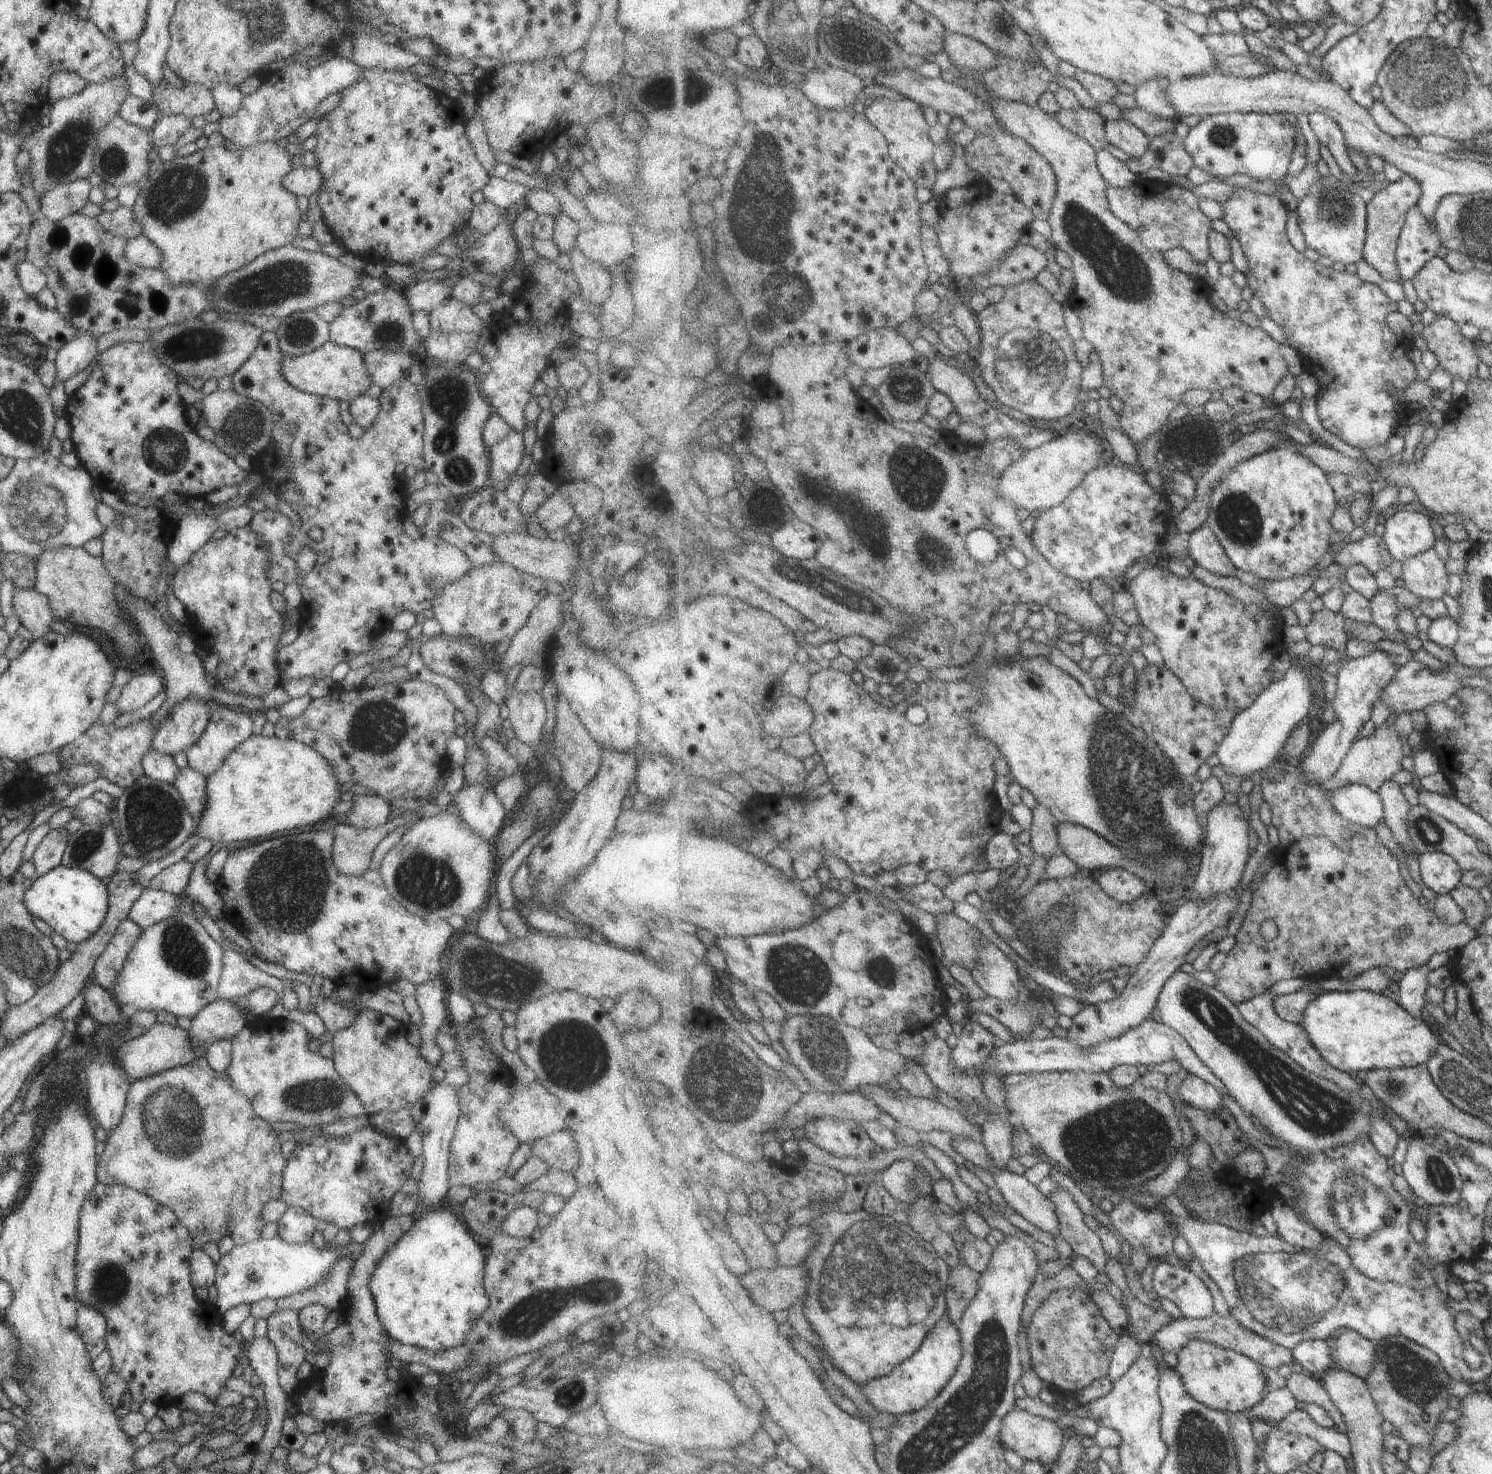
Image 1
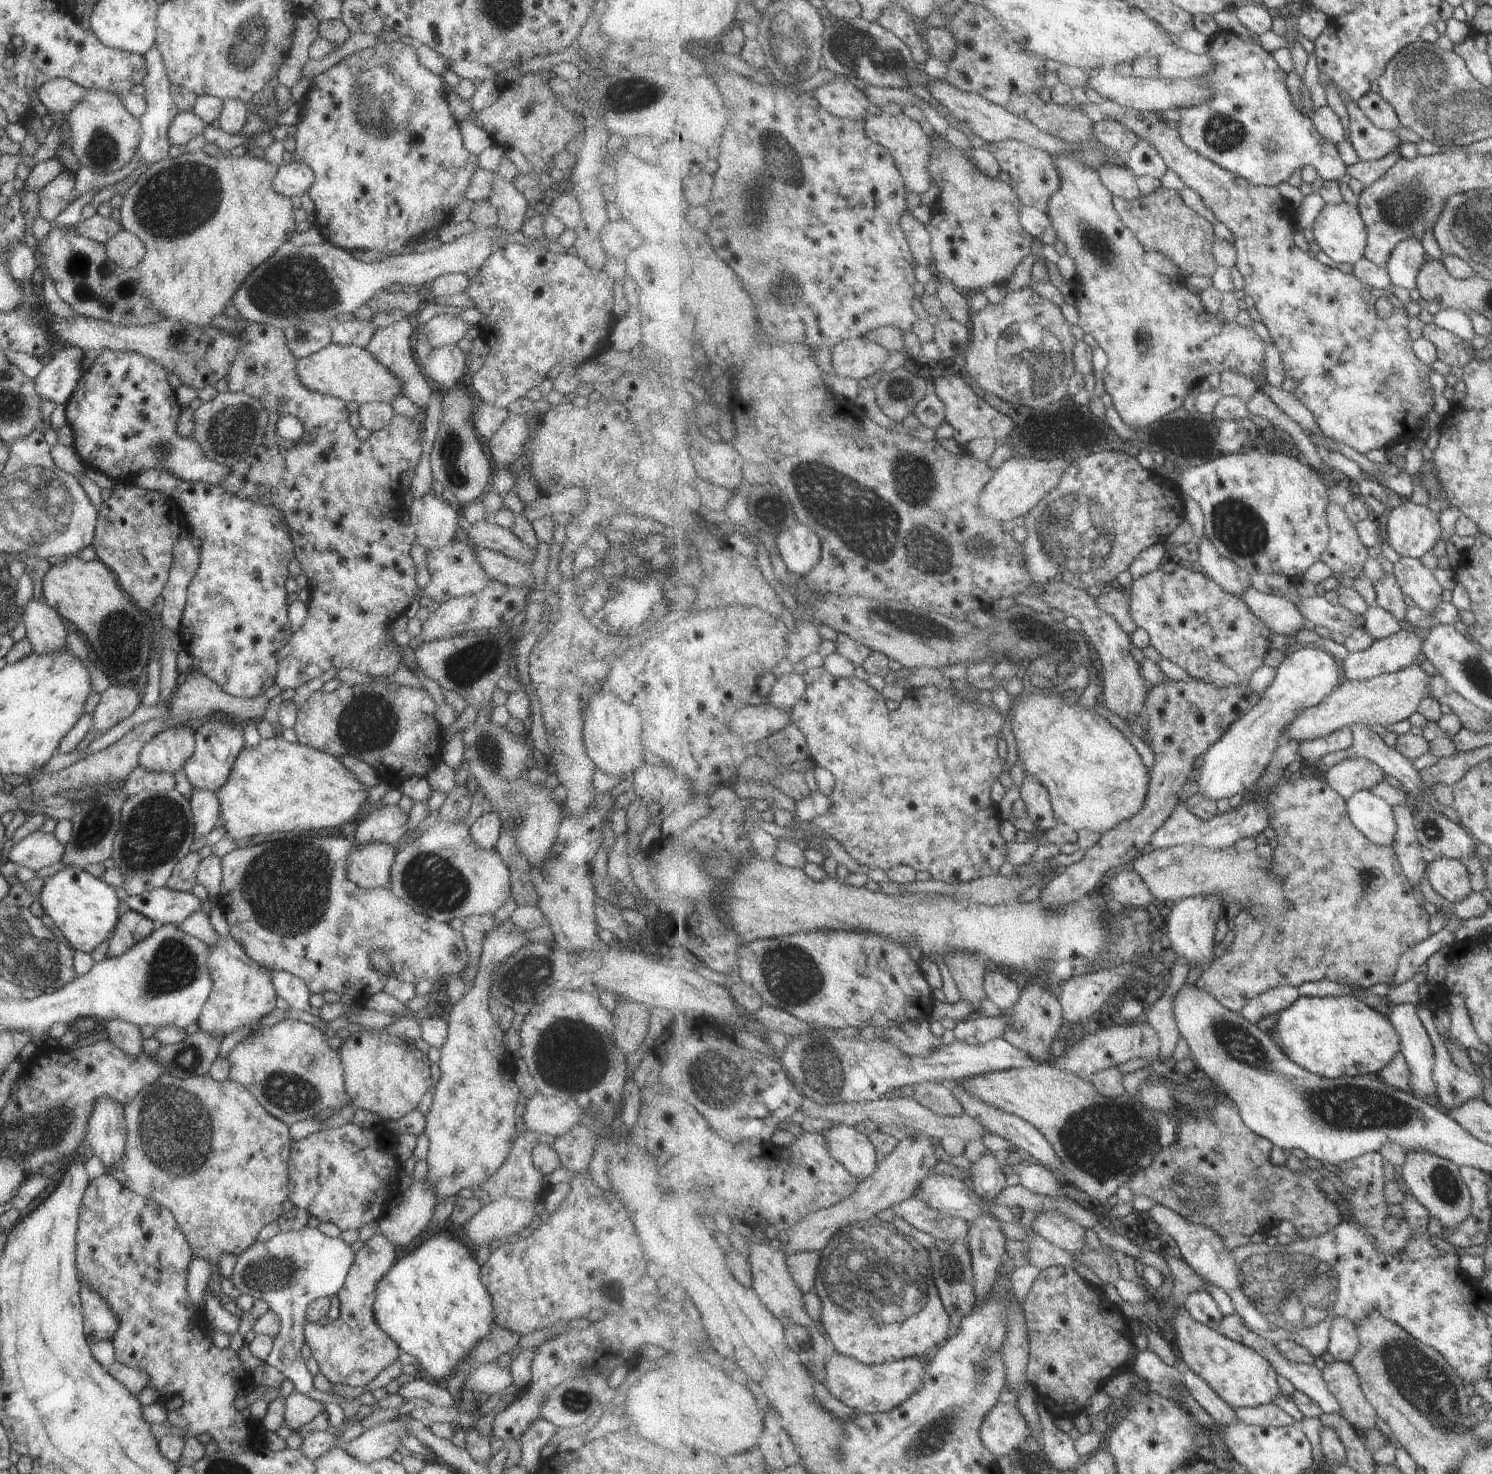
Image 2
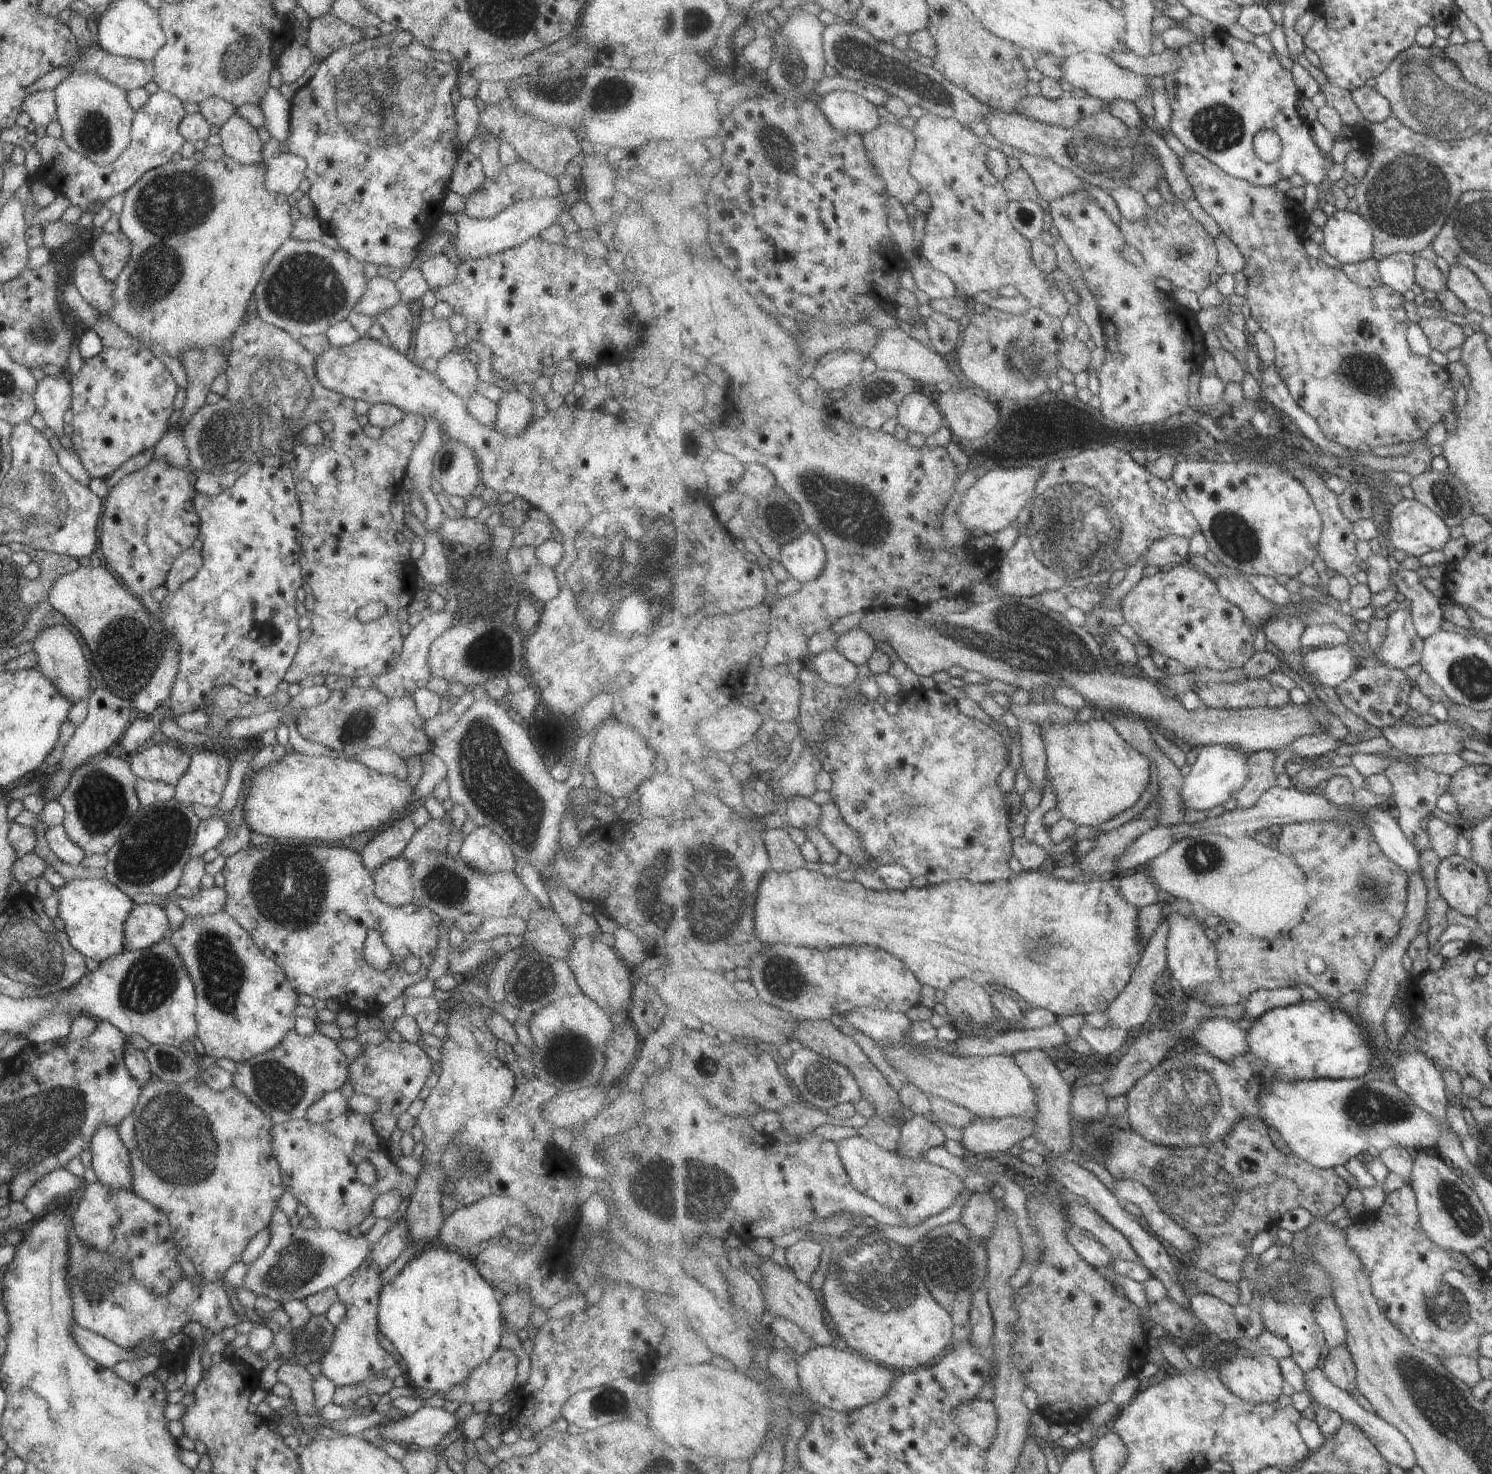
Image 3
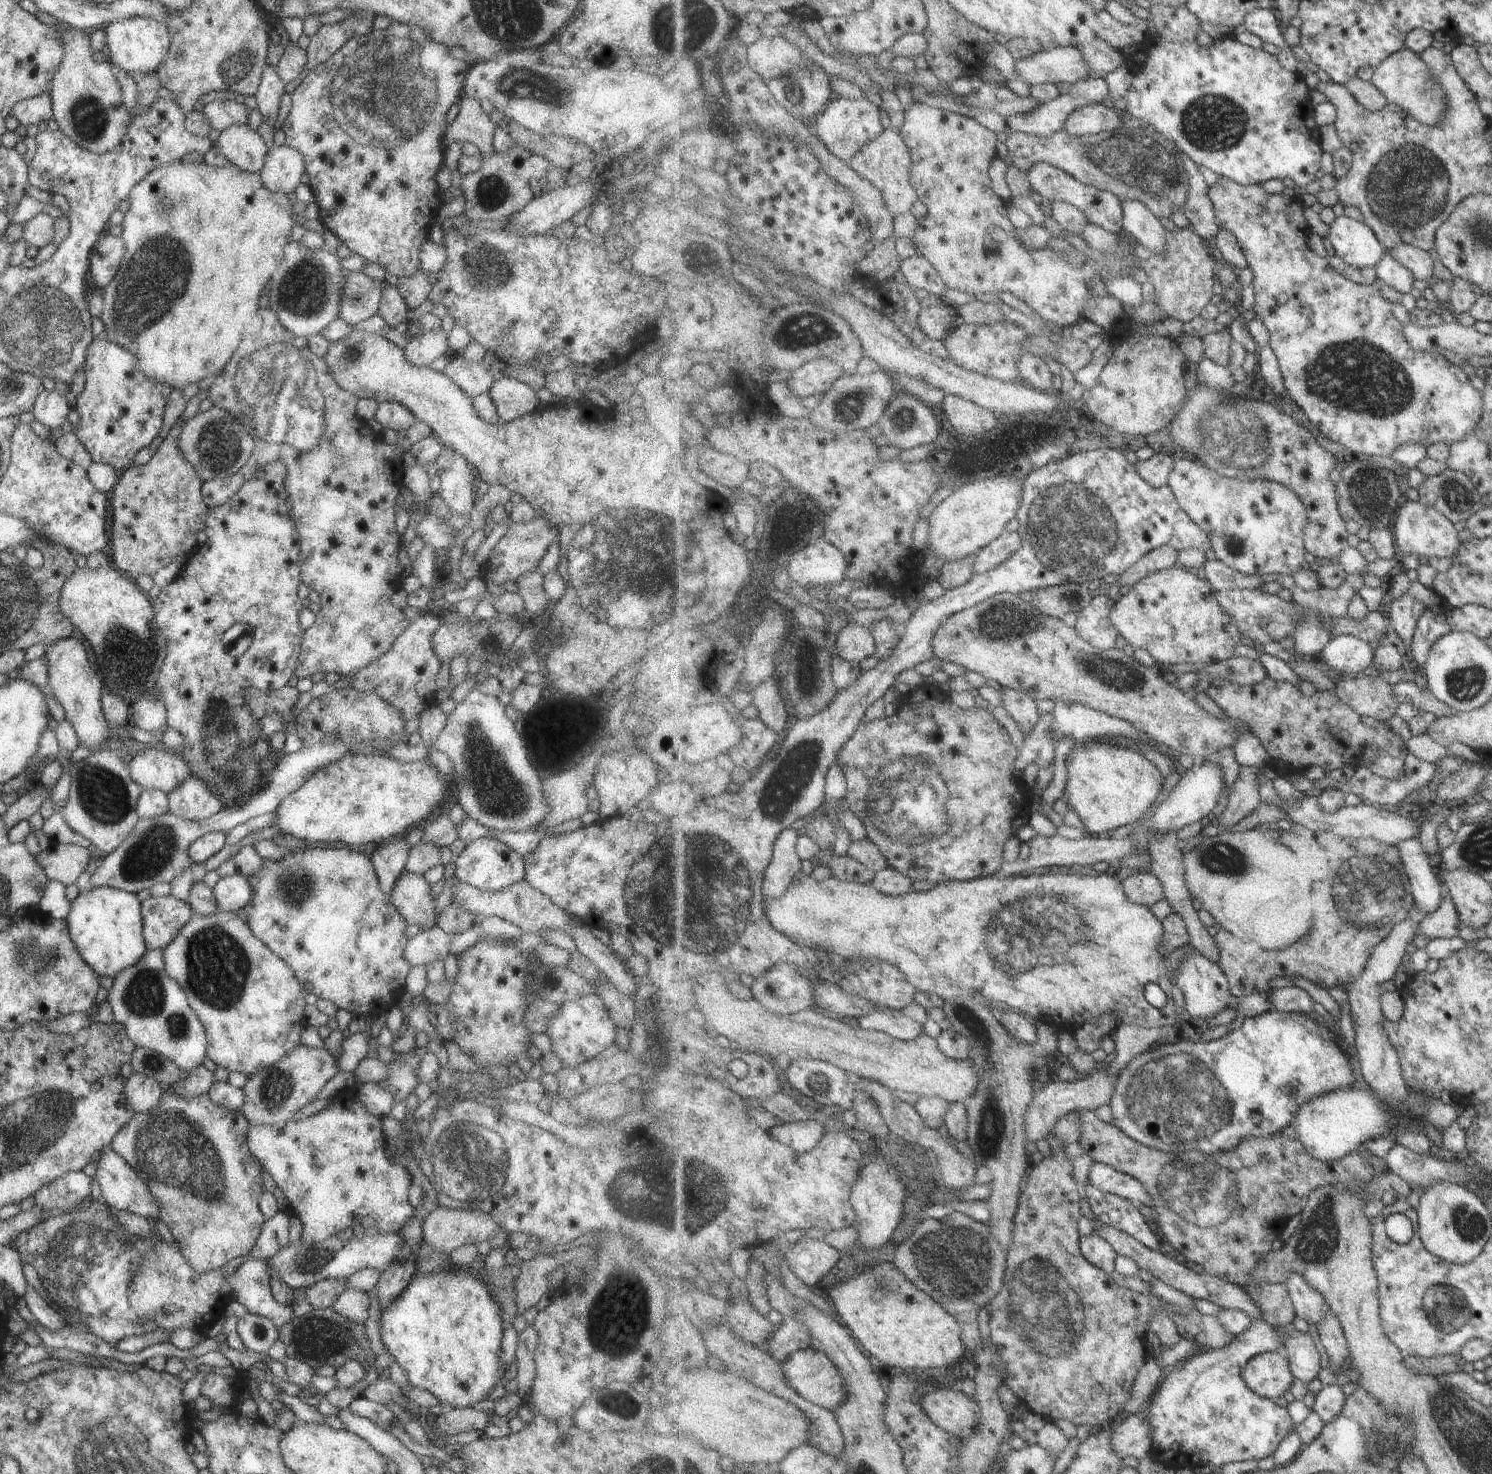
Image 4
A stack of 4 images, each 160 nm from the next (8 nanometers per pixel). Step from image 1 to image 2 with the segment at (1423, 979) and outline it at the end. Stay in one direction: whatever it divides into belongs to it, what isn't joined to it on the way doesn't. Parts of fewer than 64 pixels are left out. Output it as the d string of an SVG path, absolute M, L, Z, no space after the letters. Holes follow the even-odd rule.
M1414 1004L1396 1005L1389 1018L1402 1038L1402 1053L1412 1070L1414 1092L1426 1101L1430 1098L1438 1098L1440 1088L1434 1078L1436 1050L1433 1039L1418 1014L1418 1006Z

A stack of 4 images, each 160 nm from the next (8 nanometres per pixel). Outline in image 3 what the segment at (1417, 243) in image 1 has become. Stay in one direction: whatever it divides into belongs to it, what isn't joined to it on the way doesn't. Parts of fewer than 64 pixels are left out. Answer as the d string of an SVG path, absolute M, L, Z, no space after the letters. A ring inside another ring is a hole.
M1398 253L1379 262L1383 282L1397 292L1406 294L1417 283L1417 266L1414 255Z

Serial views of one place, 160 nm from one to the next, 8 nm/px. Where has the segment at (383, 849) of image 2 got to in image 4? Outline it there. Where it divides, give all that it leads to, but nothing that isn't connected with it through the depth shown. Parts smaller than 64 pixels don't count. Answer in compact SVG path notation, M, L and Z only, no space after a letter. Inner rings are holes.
M404 871L396 880L389 898L407 925L419 925L422 930L437 925L437 899L432 896L432 885L426 882L423 875Z

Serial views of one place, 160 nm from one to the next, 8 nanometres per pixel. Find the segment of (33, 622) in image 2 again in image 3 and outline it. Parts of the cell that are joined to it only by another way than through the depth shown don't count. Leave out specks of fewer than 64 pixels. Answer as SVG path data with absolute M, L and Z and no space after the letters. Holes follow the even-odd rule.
M48 626L42 630L40 636L36 636L33 652L38 656L38 669L52 684L54 688L70 700L70 704L76 704L80 700L88 700L92 677L90 676L89 662L84 657L82 644L78 638L66 628L66 626Z

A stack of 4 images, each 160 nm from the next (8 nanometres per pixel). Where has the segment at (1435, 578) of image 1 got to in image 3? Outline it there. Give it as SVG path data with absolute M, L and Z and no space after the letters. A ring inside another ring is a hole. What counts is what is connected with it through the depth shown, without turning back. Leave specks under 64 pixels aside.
M1396 567L1396 586L1398 592L1408 598L1413 604L1413 622L1418 633L1428 640L1434 634L1442 631L1444 624L1444 602L1434 596L1424 584L1422 576L1414 570Z

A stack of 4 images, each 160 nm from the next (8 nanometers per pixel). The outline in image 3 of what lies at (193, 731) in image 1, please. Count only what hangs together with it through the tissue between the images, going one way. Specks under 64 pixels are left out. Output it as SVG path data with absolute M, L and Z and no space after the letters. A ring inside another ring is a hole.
M159 743L130 755L129 764L137 778L175 786L188 770L191 756L177 747Z

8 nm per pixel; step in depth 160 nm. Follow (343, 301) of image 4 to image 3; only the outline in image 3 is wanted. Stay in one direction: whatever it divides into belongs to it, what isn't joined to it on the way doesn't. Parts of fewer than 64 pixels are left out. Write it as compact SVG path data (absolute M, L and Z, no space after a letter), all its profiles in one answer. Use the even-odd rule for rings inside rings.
M377 275L368 280L364 294L354 304L353 312L375 318L380 312L384 312L386 308L398 302L401 302L401 298L395 282Z

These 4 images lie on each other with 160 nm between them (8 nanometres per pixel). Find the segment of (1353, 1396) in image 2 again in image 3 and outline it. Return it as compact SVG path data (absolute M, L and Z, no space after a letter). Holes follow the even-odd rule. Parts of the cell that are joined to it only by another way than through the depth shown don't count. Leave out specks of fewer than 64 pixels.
M1346 1345L1330 1351L1323 1372L1342 1390L1352 1394L1360 1392L1356 1384L1357 1367Z

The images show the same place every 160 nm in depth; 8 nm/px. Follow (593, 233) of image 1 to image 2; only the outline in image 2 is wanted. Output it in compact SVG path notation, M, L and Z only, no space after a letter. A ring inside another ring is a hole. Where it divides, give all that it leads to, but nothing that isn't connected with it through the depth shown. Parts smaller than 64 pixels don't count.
M624 220L608 221L602 228L599 244L602 244L607 258L616 256L622 260L622 258L626 258L628 252L632 252L640 244L640 240L638 240L634 228L626 228Z

